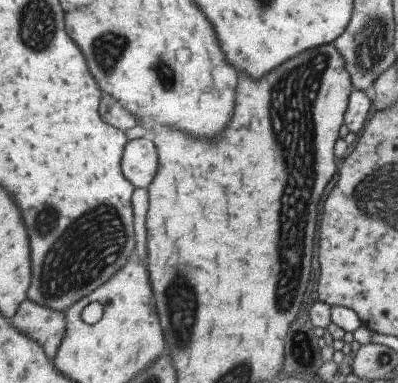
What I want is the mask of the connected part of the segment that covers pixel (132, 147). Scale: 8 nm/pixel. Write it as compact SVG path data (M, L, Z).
M150 137L127 141L120 156L122 175L135 189L146 189L156 171L156 150Z

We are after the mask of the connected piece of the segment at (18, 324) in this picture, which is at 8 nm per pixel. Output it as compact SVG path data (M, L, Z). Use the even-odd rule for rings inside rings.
M25 298L8 323L18 333L36 342L44 355L52 360L64 333L64 313L35 304Z

